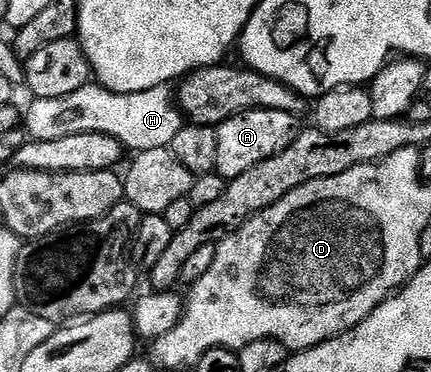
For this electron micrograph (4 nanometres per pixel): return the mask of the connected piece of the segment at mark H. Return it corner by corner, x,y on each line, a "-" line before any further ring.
90,83
79,87
79,91
71,91
71,95
63,95
63,99
33,99
30,102
29,110
23,113
23,125
35,141
67,139
67,135
80,133
106,133
119,139
126,150
138,154
170,148
183,124
183,114
169,85
138,93
116,93

